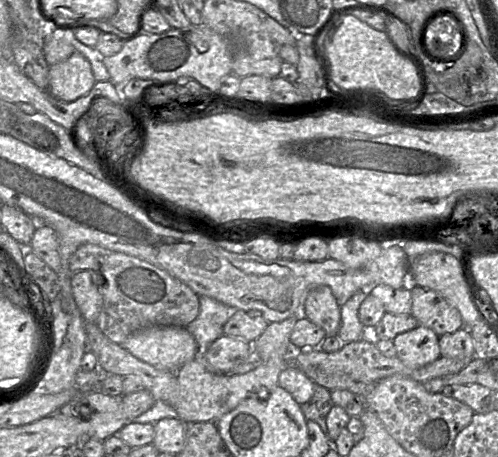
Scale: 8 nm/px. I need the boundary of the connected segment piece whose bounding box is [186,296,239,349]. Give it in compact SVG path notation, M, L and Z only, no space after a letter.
M199 296L199 301L200 313L186 328L204 349L224 334L224 325L239 309L208 296Z

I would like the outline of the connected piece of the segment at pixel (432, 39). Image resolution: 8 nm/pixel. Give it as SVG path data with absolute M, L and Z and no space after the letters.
M441 16L428 24L425 45L432 55L451 58L459 50L460 44L460 29L452 18Z

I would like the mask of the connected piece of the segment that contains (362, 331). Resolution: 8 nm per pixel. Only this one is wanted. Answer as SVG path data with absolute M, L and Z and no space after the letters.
M359 291L341 305L341 326L337 336L345 343L362 340L369 335L369 330L359 319L359 308L367 295L368 291Z

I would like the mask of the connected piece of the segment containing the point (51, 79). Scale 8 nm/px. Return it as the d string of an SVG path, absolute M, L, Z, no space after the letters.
M81 53L49 67L47 91L58 100L73 102L85 96L95 83L91 64Z

